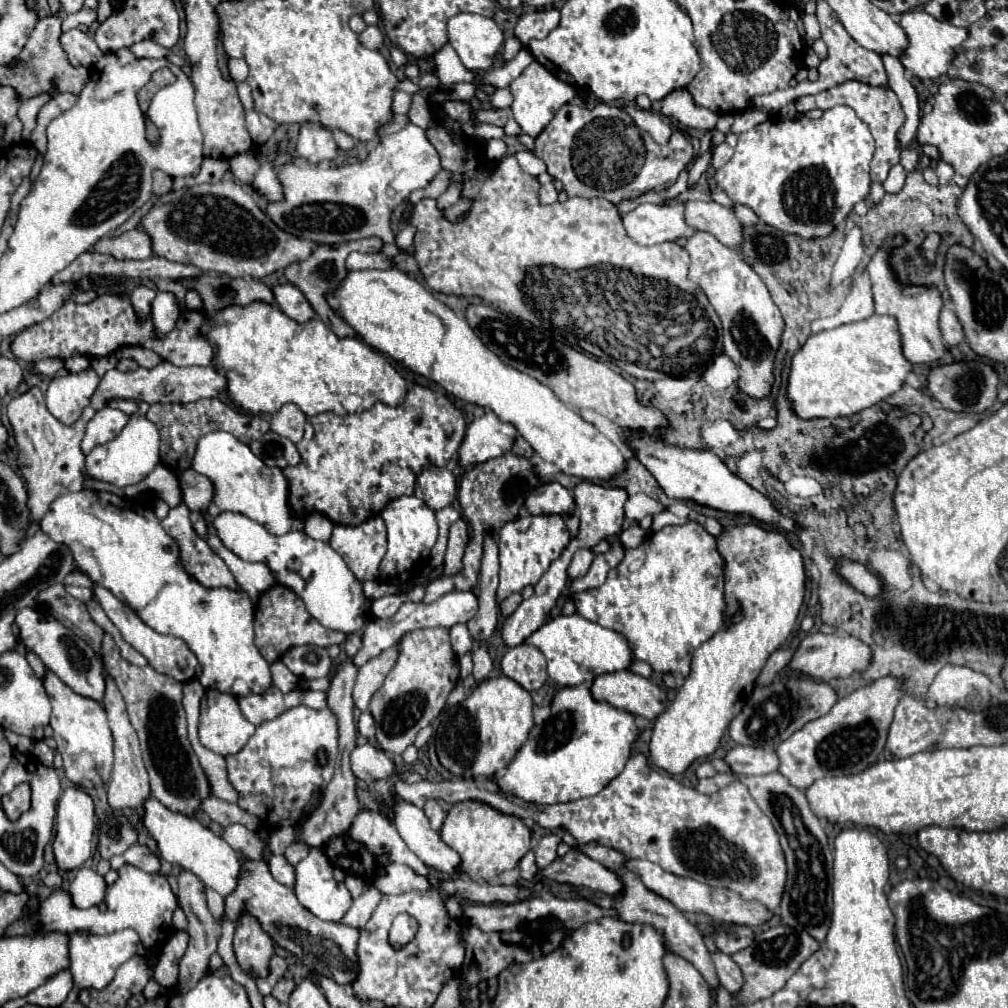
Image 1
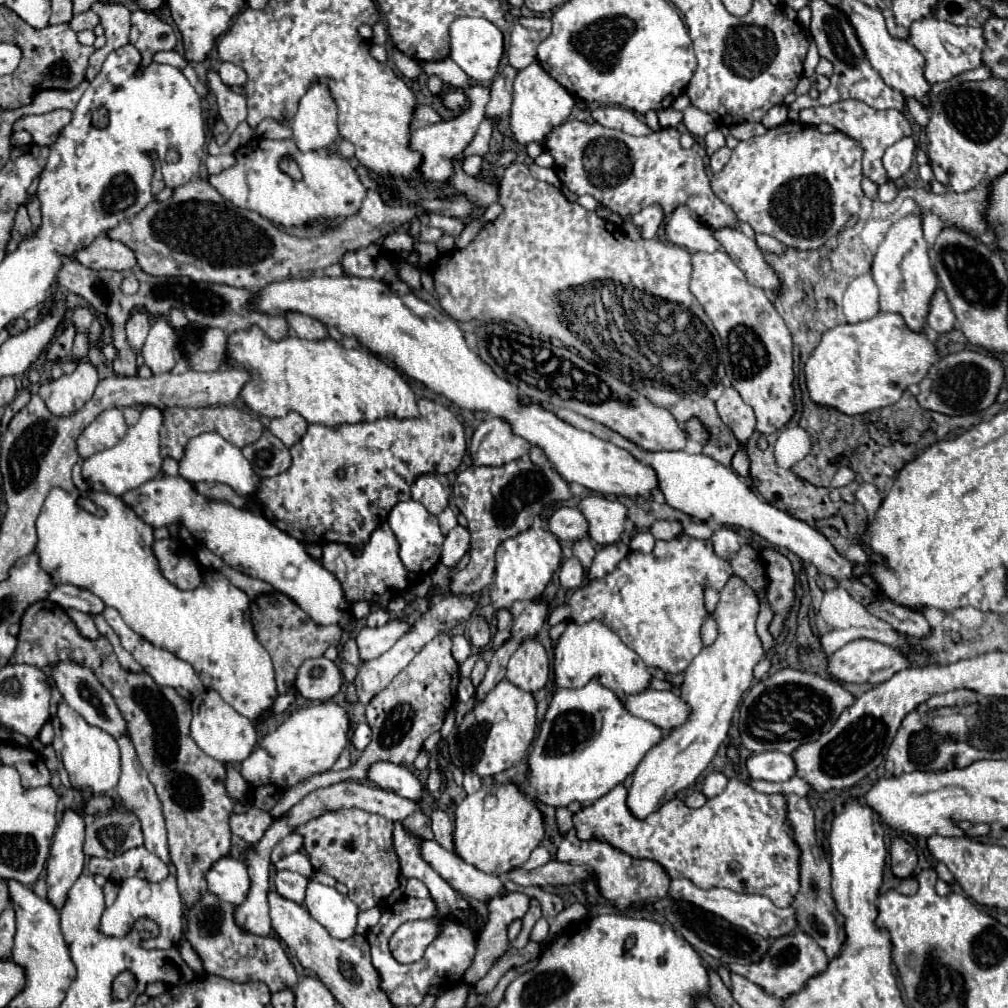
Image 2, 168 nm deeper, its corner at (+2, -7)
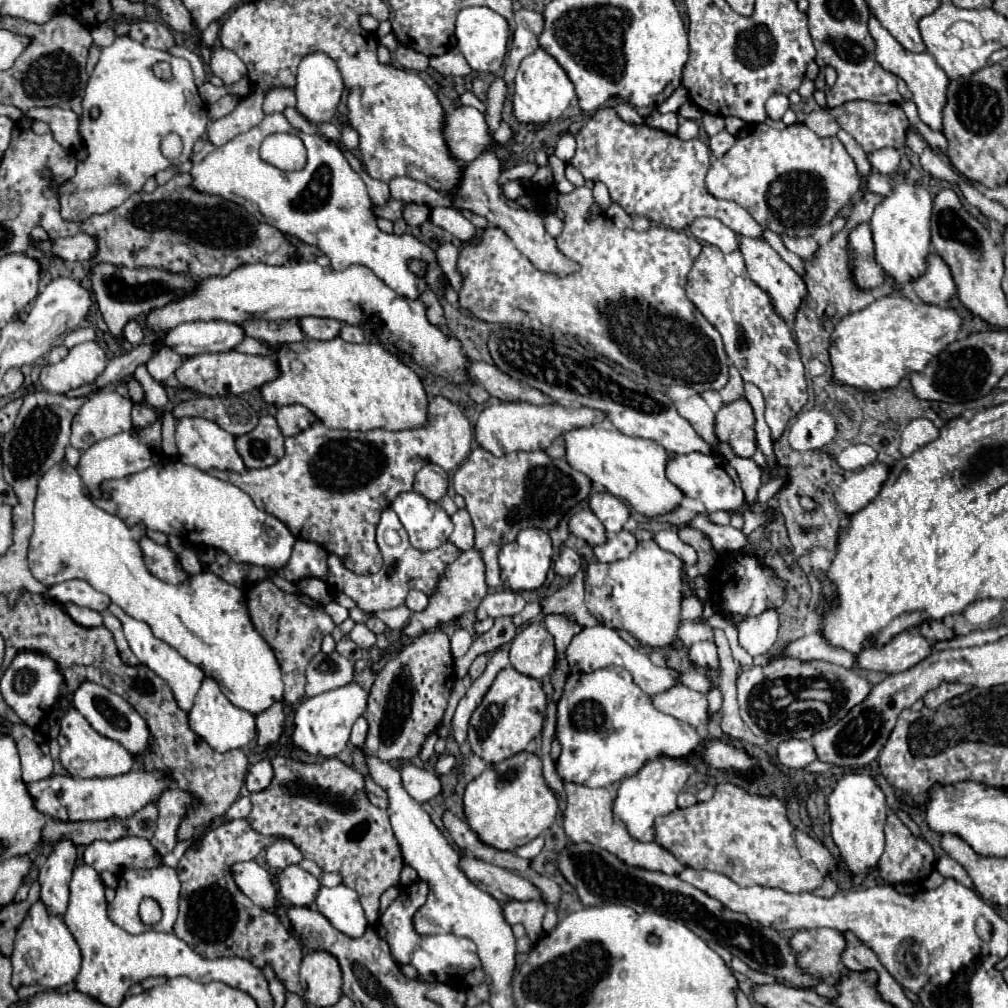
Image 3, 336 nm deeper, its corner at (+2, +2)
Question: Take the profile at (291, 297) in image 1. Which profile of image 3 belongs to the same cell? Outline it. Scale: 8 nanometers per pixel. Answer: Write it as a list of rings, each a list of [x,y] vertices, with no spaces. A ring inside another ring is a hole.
[[[305,316],[299,320],[301,330],[307,334],[307,338],[313,340],[331,340],[339,334],[341,322],[329,320],[329,318],[317,318],[317,316]]]

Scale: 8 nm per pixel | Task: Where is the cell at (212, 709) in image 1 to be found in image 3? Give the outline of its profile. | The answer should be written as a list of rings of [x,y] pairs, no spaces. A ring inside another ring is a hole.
[[[205,678],[201,690],[195,696],[195,704],[189,712],[189,726],[195,734],[199,734],[215,752],[227,752],[227,750],[235,750],[235,748],[243,748],[247,746],[255,736],[255,716],[235,708],[221,692],[219,684],[213,678]]]

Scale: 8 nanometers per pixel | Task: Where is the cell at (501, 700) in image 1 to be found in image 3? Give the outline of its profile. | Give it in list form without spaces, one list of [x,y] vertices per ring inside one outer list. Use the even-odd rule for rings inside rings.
[[[503,668],[489,692],[475,708],[469,722],[469,740],[473,740],[473,754],[483,758],[487,764],[497,764],[525,750],[525,746],[541,732],[543,716],[547,708],[547,696],[539,680],[521,676],[515,668]]]

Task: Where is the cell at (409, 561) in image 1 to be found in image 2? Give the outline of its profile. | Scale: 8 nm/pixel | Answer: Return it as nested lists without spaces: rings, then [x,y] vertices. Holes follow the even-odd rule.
[[[403,501],[397,503],[391,513],[387,523],[391,525],[393,533],[397,535],[399,541],[399,557],[405,563],[405,567],[409,569],[409,579],[417,579],[421,575],[427,575],[433,571],[433,567],[441,561],[441,545],[445,541],[441,529],[439,529],[439,521],[435,515],[431,515],[419,501]]]

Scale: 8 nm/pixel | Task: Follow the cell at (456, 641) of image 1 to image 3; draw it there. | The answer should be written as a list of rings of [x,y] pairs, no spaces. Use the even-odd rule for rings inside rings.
[[[457,628],[455,634],[451,636],[451,654],[453,654],[455,658],[463,656],[463,654],[469,650],[471,642],[473,642],[473,636],[471,636],[467,630]]]

